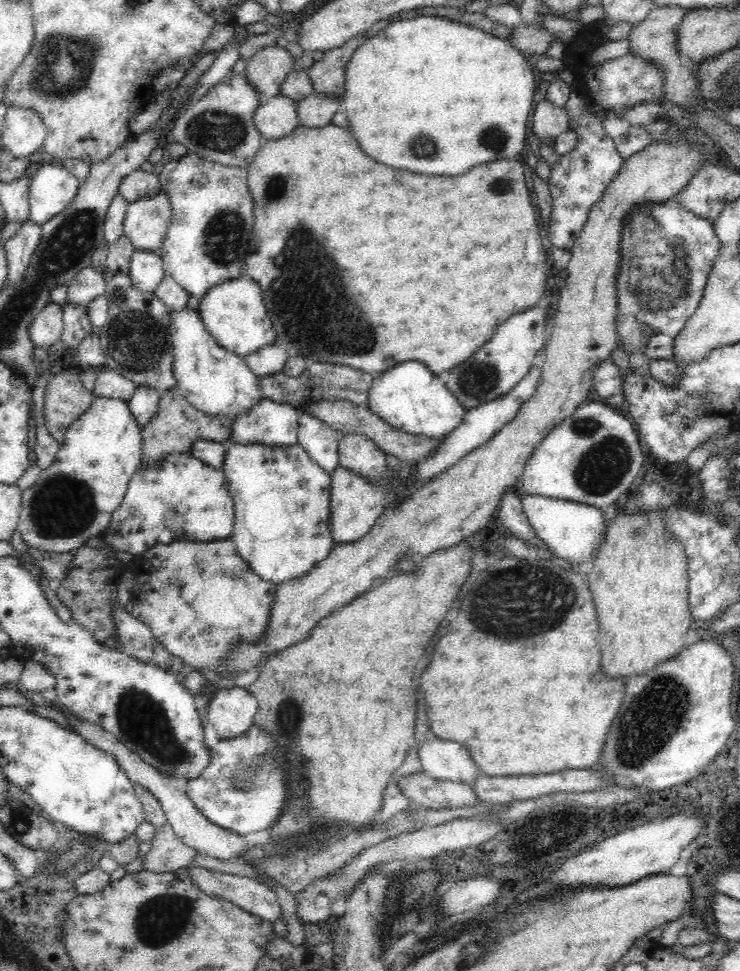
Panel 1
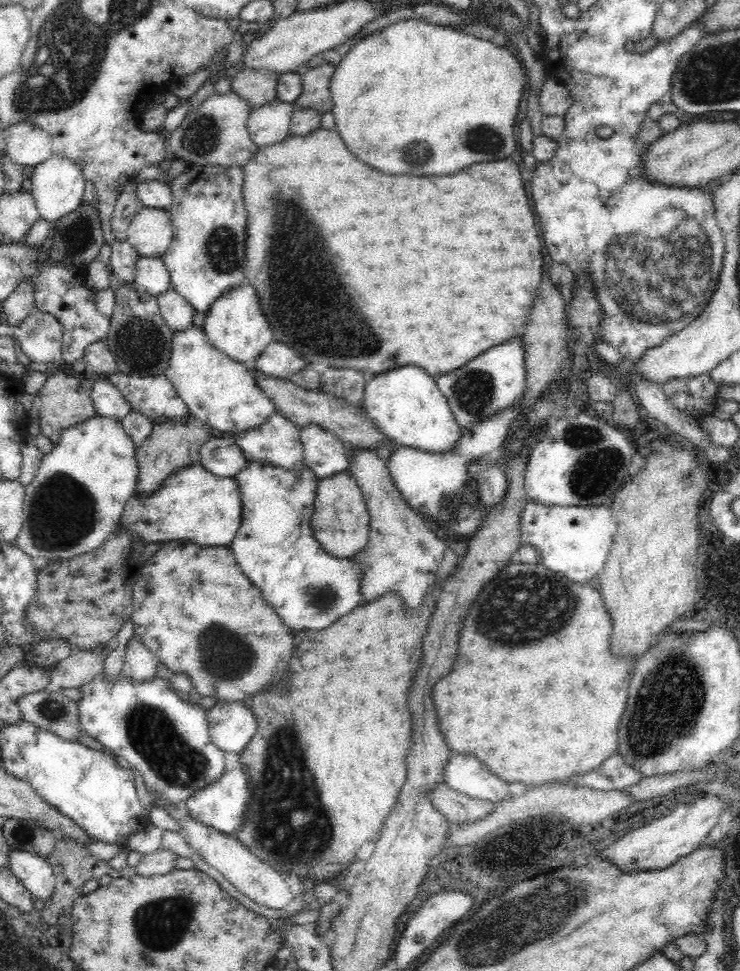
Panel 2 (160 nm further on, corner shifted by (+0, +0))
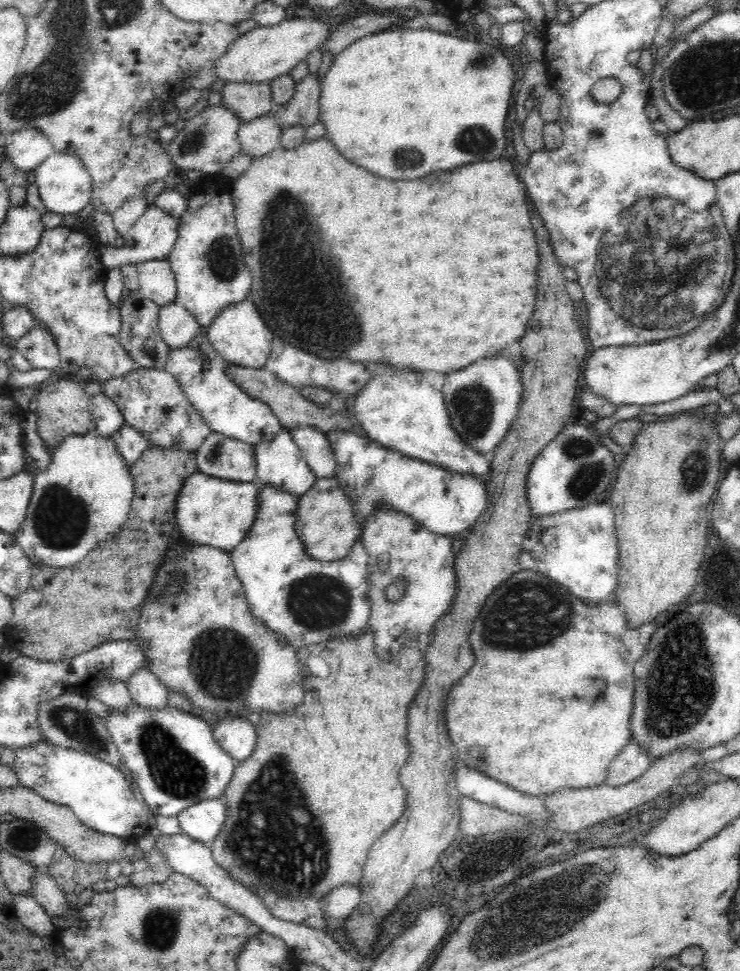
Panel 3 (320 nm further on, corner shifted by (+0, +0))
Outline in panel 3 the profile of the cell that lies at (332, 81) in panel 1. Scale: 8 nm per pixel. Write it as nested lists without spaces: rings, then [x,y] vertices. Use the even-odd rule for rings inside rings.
[[[306,75],[296,83],[293,98],[272,111],[281,131],[288,128],[307,128],[319,122],[320,80],[316,75]]]

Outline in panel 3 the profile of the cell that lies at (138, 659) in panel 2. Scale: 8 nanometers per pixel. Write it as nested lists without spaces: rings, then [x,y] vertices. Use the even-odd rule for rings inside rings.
[[[148,669],[136,671],[129,680],[127,688],[133,698],[133,703],[145,710],[162,712],[168,708],[169,690],[158,681],[158,677]]]

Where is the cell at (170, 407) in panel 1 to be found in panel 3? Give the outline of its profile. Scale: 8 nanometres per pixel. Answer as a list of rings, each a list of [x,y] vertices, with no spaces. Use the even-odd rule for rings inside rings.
[[[150,447],[129,471],[134,485],[133,501],[120,530],[113,537],[106,538],[104,542],[96,545],[86,558],[74,566],[41,567],[40,574],[31,579],[28,590],[13,598],[14,616],[4,629],[6,647],[18,651],[19,655],[24,657],[58,662],[86,654],[106,642],[133,639],[142,618],[142,604],[146,602],[157,569],[169,546],[168,540],[176,529],[178,493],[186,479],[198,473],[198,467],[194,453],[182,449]]]

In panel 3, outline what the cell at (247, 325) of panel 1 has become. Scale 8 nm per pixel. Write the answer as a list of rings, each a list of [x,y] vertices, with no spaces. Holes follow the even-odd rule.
[[[248,300],[222,310],[209,326],[207,337],[222,359],[241,368],[254,370],[265,368],[271,353],[272,332],[266,328],[258,310]]]

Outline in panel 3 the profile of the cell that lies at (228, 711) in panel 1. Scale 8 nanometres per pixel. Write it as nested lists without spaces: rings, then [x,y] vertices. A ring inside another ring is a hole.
[[[243,717],[234,720],[219,720],[213,728],[214,740],[236,764],[253,755],[257,743],[257,729]]]

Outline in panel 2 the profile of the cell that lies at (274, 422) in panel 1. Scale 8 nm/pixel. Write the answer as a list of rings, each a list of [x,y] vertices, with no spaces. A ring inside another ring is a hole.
[[[275,411],[263,425],[231,437],[234,442],[238,443],[238,446],[250,462],[260,461],[270,463],[270,465],[286,471],[301,471],[305,464],[303,461],[303,446],[299,435],[300,429],[290,420],[282,417],[278,411]]]

